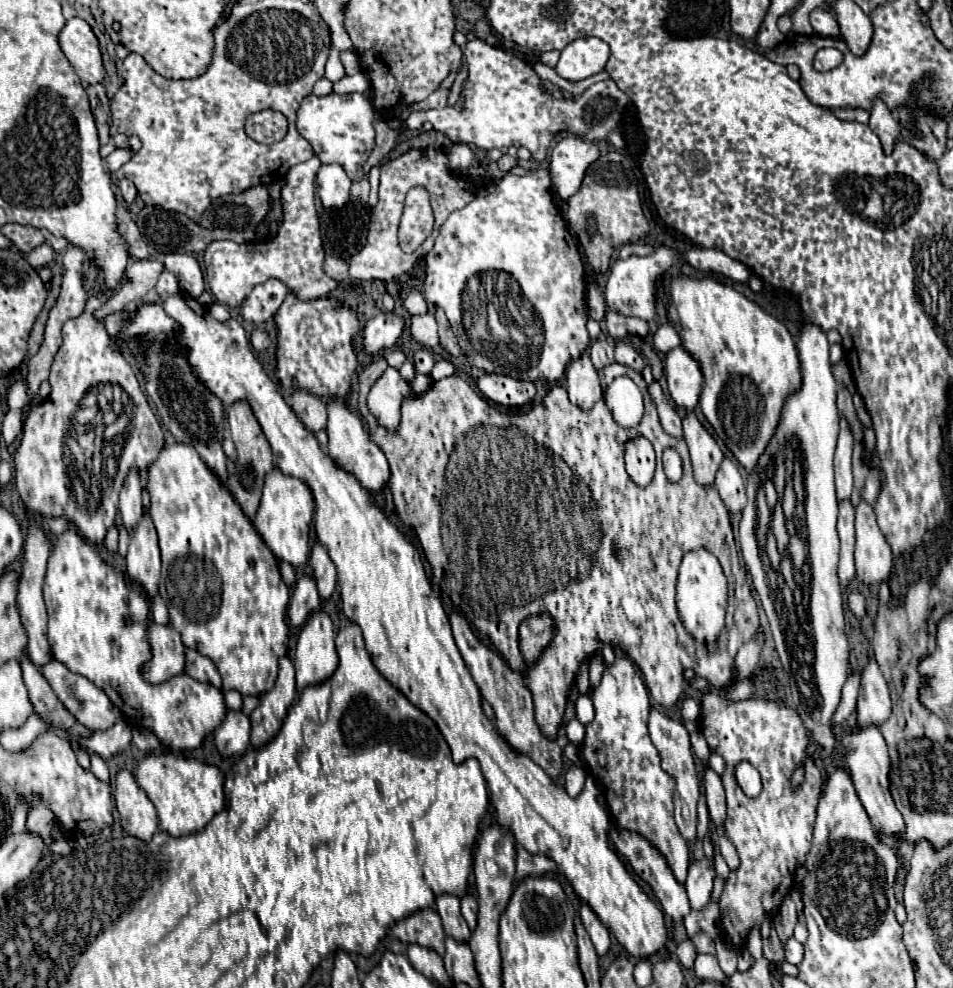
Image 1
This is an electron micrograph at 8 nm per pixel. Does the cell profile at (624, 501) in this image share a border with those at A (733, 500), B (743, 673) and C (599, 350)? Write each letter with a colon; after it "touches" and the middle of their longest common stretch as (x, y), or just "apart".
A: touches (721, 500)
B: touches (736, 655)
C: touches (606, 366)

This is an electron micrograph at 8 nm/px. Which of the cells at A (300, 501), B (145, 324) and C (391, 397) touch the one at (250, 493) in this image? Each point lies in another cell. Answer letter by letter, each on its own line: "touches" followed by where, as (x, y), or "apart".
A: touches (261, 493)
B: touches (225, 417)
C: apart

